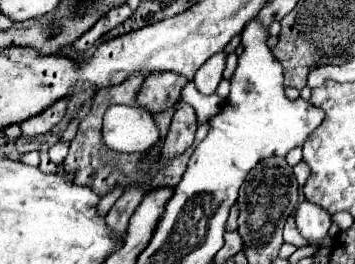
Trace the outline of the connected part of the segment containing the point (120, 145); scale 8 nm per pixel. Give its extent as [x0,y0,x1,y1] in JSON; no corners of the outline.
[102,106,160,152]

